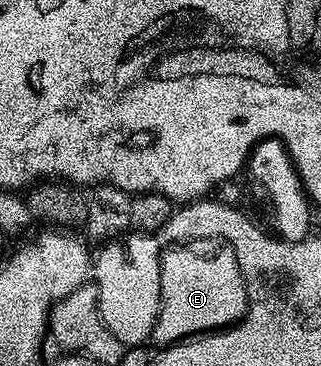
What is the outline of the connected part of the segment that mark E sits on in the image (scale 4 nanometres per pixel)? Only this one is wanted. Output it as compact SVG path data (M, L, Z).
M173 245L162 250L159 284L161 299L157 303L152 342L172 345L194 335L224 329L245 318L249 298L232 247L213 245L210 251L204 251L201 247L204 246Z

